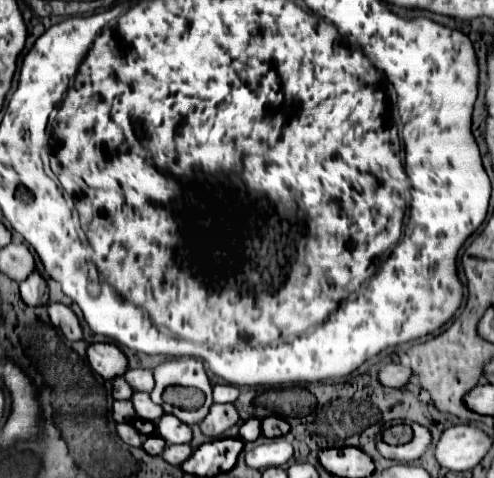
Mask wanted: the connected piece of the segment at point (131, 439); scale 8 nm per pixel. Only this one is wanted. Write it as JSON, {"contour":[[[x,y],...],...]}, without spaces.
{"contour":[[[118,424],[116,432],[122,438],[122,442],[126,442],[128,446],[142,446],[144,442],[144,436],[140,436],[132,424]]]}

